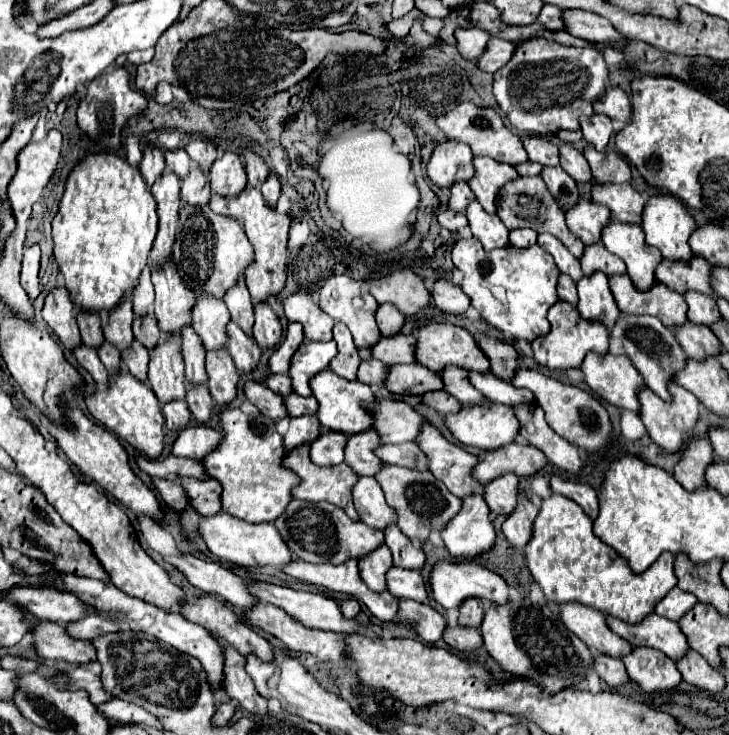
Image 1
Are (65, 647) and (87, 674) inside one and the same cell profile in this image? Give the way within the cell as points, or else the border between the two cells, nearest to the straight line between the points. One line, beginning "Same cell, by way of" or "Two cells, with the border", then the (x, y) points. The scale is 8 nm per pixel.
Two cells, with the border (54, 664), (55, 662), (61, 660), (73, 664), (88, 664), (92, 661), (97, 660)

